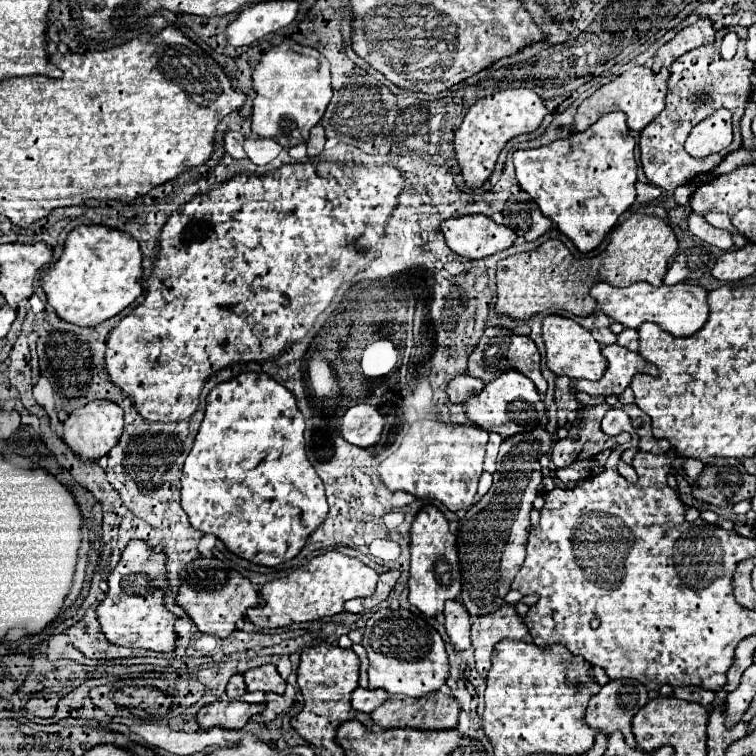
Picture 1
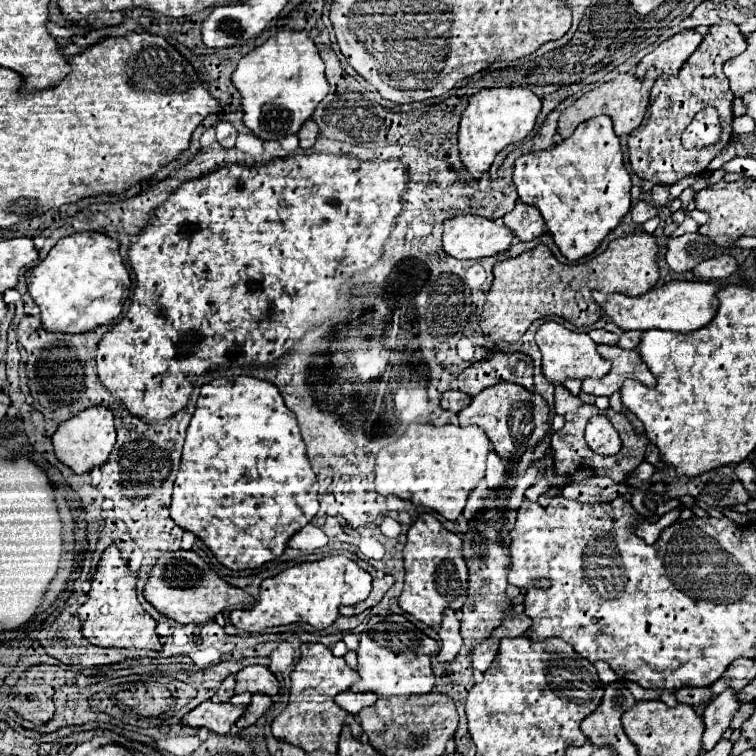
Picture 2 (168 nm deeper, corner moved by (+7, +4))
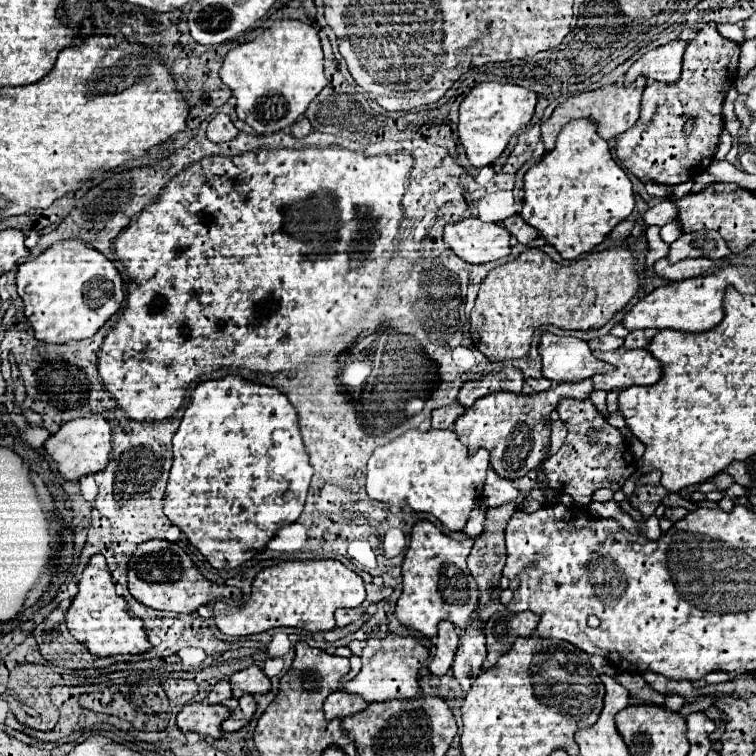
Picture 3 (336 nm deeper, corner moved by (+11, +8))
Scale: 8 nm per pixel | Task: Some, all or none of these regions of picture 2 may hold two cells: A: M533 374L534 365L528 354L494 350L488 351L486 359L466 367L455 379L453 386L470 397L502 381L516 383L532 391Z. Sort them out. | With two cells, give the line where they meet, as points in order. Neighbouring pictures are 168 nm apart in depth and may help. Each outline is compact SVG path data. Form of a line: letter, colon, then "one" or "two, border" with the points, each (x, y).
A: one

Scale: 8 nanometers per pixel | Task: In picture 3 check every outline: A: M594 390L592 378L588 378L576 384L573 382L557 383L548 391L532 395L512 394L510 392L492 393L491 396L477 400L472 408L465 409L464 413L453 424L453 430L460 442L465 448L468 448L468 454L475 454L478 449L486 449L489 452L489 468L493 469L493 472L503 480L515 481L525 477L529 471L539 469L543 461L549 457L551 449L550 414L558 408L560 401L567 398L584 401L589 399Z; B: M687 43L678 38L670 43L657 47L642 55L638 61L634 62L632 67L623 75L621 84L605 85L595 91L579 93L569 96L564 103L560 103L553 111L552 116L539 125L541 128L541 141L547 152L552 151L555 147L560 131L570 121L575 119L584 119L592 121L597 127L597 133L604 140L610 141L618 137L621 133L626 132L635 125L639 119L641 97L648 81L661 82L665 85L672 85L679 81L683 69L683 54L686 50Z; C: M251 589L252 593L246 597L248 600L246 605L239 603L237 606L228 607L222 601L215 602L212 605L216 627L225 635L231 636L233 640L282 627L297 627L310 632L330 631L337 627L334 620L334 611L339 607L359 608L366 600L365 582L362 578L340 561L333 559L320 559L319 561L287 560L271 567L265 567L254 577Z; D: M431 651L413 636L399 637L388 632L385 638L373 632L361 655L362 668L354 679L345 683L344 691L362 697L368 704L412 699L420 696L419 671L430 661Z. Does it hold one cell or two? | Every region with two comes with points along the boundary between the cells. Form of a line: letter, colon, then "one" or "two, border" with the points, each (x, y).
A: one
B: two, border (648, 80), (640, 75), (631, 85), (621, 84)
C: one
D: one

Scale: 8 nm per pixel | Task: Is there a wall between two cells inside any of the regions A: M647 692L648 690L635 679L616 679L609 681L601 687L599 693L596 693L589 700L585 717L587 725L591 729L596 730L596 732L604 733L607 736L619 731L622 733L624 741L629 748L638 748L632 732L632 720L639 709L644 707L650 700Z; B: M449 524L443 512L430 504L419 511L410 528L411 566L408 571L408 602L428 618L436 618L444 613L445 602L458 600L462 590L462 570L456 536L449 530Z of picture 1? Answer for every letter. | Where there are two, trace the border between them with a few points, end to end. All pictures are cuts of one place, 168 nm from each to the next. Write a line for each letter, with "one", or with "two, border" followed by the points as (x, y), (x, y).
A: one
B: one

